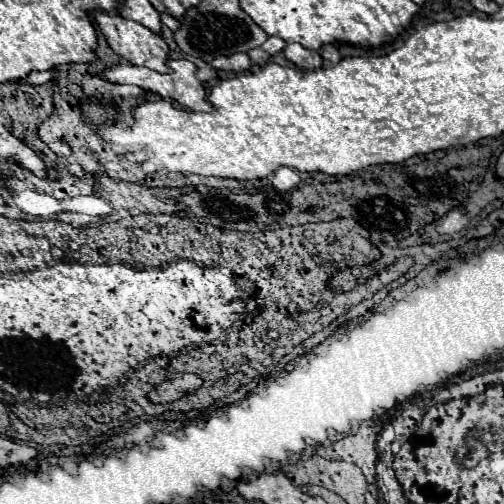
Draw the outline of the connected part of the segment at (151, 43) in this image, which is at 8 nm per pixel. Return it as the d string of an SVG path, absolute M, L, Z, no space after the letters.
M96 13L94 19L110 49L118 57L130 61L132 65L142 65L158 73L170 73L166 67L168 45L160 35L138 21L130 21L120 15Z

